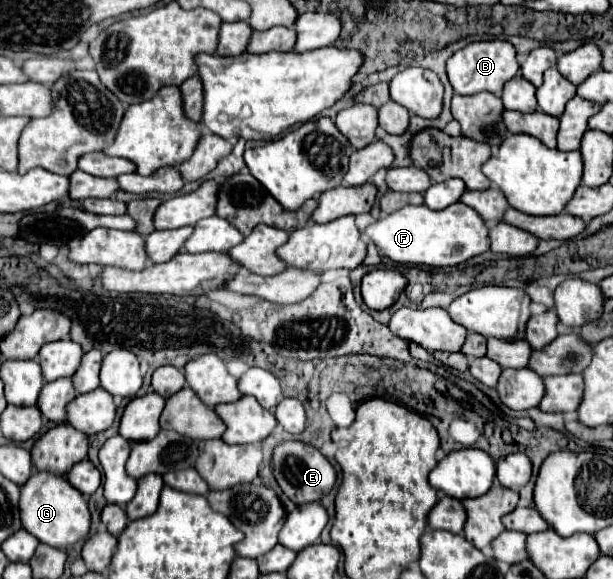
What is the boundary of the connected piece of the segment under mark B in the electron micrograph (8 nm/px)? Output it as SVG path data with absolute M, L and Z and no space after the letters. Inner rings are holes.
M501 39L469 43L447 59L449 83L453 85L455 93L461 93L461 95L473 95L479 91L491 91L499 95L505 81L515 77L517 71L519 71L519 63L515 59L515 47L509 41L501 41Z

